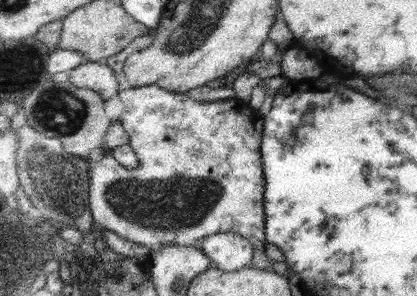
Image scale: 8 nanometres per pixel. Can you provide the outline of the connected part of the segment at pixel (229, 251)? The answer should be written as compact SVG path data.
M232 232L207 236L199 248L207 253L211 266L216 266L224 272L239 271L250 266L255 252L251 241Z

